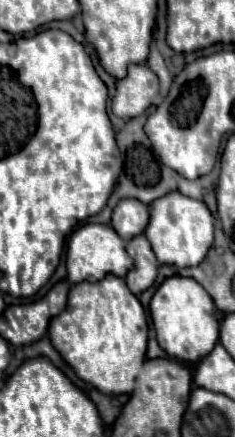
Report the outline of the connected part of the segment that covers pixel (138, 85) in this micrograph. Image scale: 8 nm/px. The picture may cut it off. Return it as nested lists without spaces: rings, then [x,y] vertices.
[[[131,65],[125,79],[117,81],[113,113],[121,119],[139,117],[159,93],[157,75],[147,65]]]

